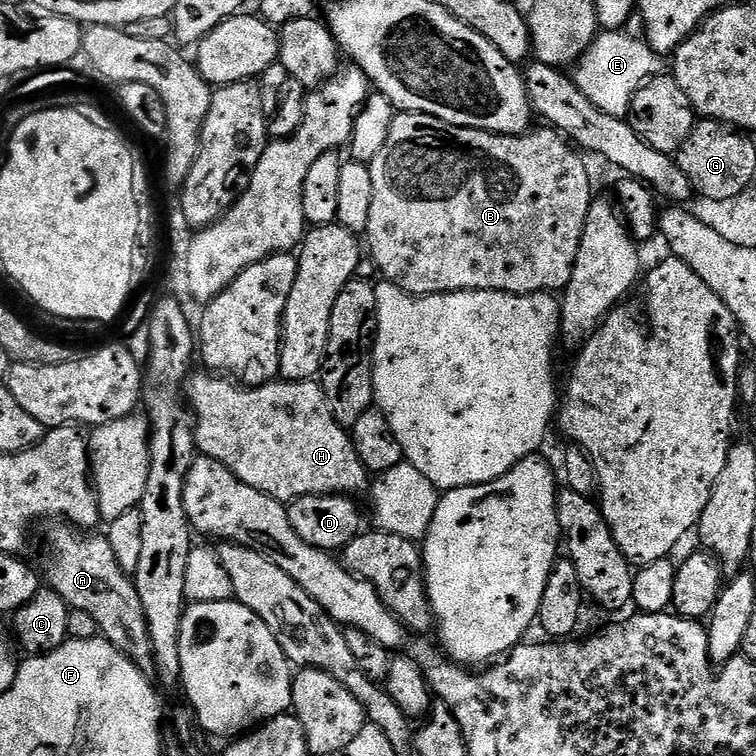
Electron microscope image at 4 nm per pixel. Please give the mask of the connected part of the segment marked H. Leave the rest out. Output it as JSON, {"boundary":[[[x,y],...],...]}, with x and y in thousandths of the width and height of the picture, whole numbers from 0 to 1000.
{"boundary":[[[265,489],[253,499],[251,513],[253,508],[261,599],[294,611],[325,643],[336,643],[336,648],[347,648],[372,664],[385,664],[394,656],[472,653],[488,644],[489,626],[474,603],[462,567],[444,557],[429,515],[418,503],[370,500],[357,508],[324,511],[300,496]]]}

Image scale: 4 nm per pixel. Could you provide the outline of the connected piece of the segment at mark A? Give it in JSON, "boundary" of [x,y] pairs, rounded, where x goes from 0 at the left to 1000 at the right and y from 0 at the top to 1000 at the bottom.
{"boundary":[[[94,690],[70,693],[74,694],[65,701],[63,714],[74,731],[63,746],[62,776],[75,783],[91,806],[114,807],[114,812],[124,812],[124,823],[130,823],[136,845],[173,870],[192,892],[205,890],[198,828],[193,820],[193,807],[183,791],[180,769],[161,754],[142,708],[102,698]]]}

